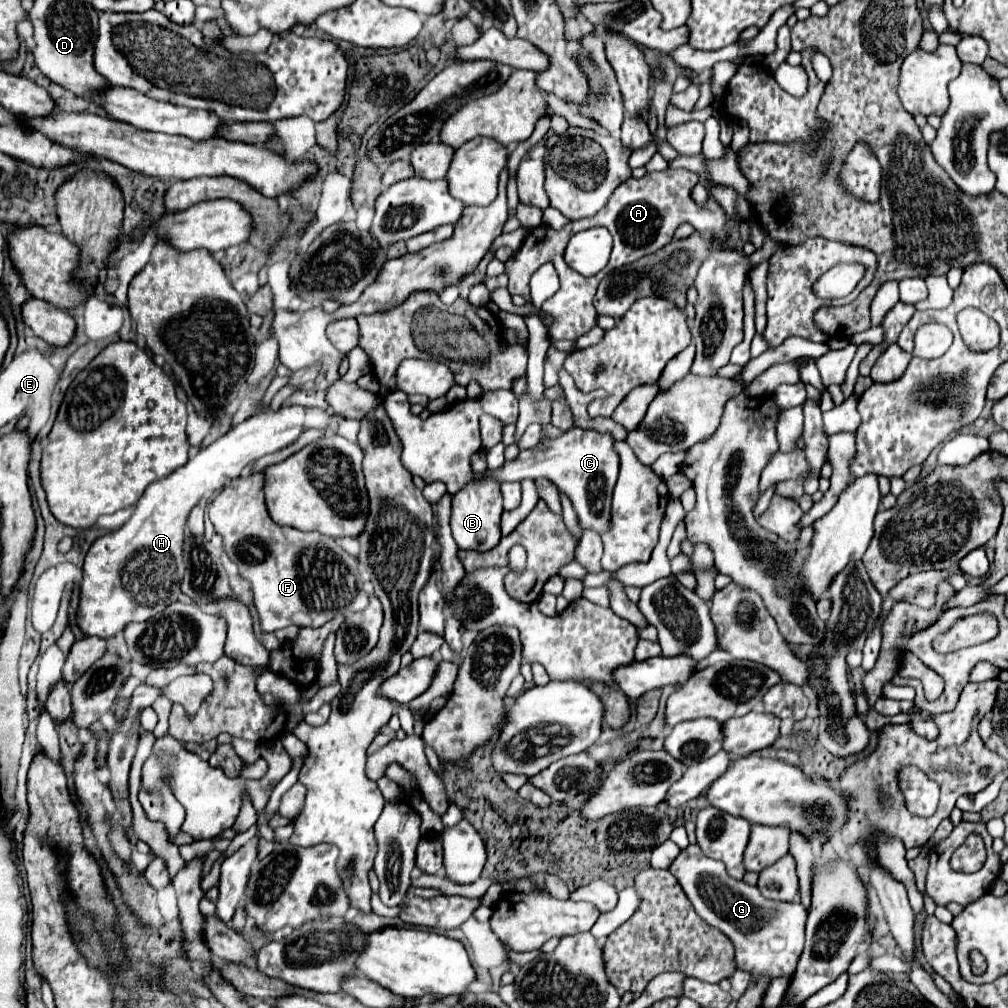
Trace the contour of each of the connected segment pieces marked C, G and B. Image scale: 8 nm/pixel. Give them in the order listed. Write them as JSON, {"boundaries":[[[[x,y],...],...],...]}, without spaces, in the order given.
{"boundaries":[[[[574,427],[572,431],[564,433],[558,439],[544,439],[540,441],[536,447],[528,449],[528,451],[520,451],[518,457],[510,463],[504,463],[502,471],[488,471],[492,477],[496,477],[500,483],[502,481],[522,481],[522,479],[538,479],[538,477],[546,477],[548,481],[552,481],[558,491],[562,495],[566,495],[576,511],[578,517],[578,525],[582,531],[596,531],[596,533],[606,533],[610,529],[610,517],[612,517],[612,489],[618,477],[618,455],[614,451],[614,439],[610,435],[604,433],[596,433],[590,429],[580,429]]],[[[698,845],[682,849],[668,871],[678,879],[698,915],[732,941],[736,951],[736,969],[750,973],[752,981],[758,981],[758,977],[776,979],[794,973],[798,955],[802,953],[808,915],[802,903],[774,903],[770,899],[762,899],[758,887],[730,879],[724,863],[702,855]]],[[[486,473],[474,475],[458,493],[452,495],[452,535],[460,549],[478,549],[488,551],[500,541],[500,515],[502,515],[502,493],[500,483]]]]}

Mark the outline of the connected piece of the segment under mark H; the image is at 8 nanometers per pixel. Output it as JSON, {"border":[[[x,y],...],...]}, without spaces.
{"border":[[[300,405],[280,407],[278,411],[266,409],[232,427],[212,445],[200,449],[184,467],[154,481],[136,503],[136,511],[128,523],[92,543],[84,561],[78,627],[86,635],[108,639],[122,631],[126,623],[152,619],[166,605],[178,601],[180,581],[184,575],[182,539],[186,517],[200,497],[206,491],[222,489],[252,461],[292,445],[308,429],[318,429],[322,433],[338,431],[342,419],[342,415],[330,417],[324,409],[308,409]]]}

